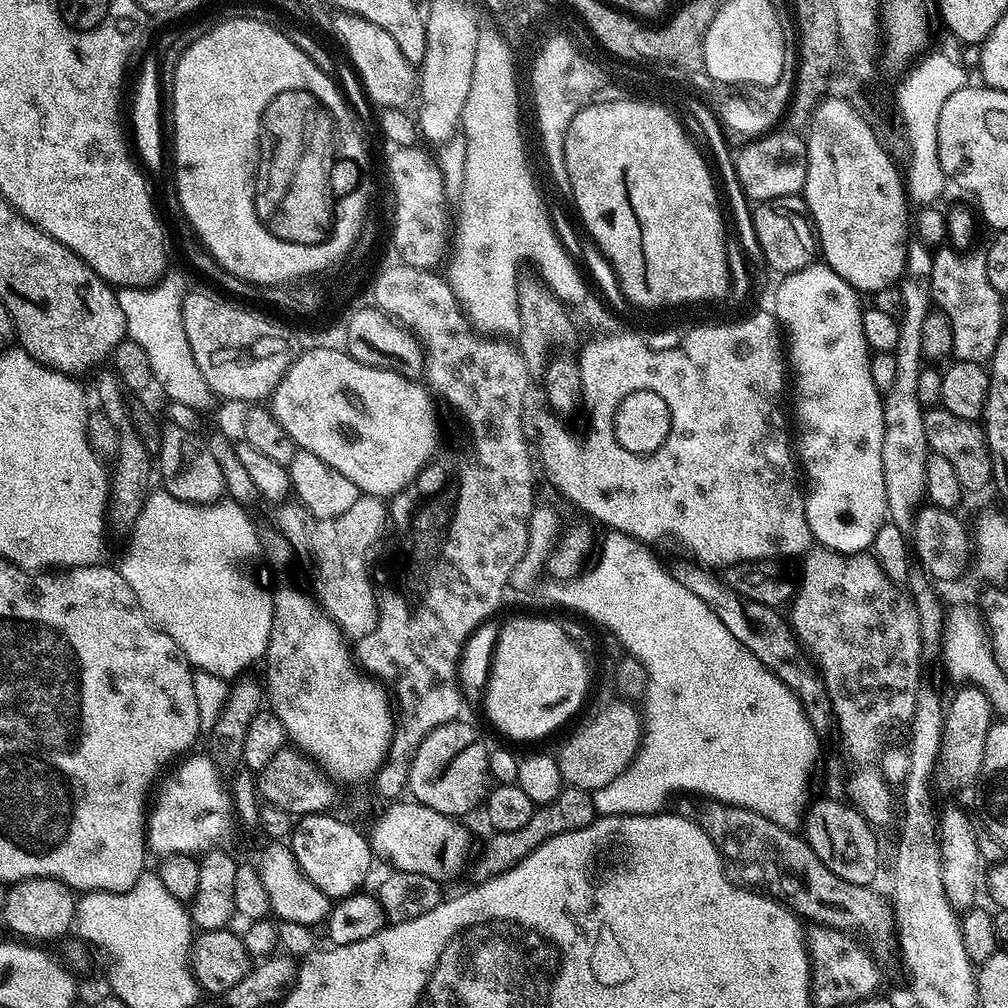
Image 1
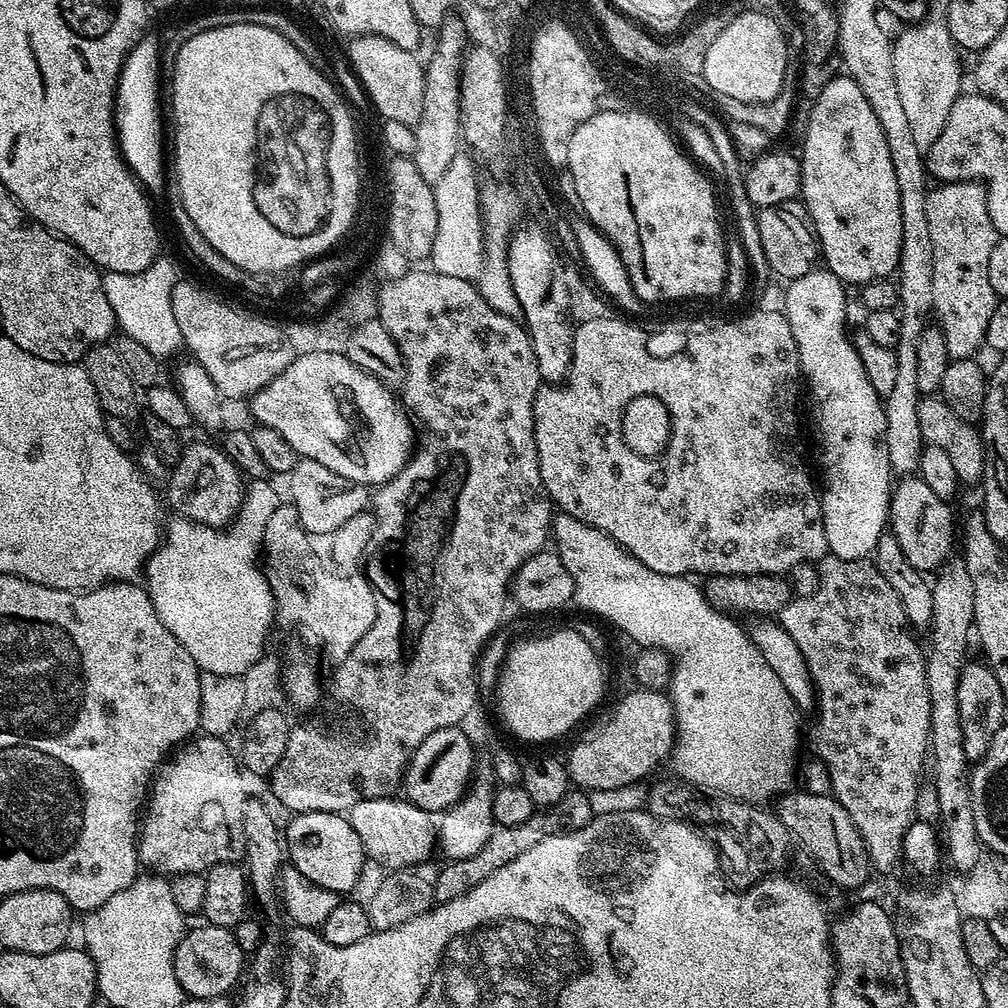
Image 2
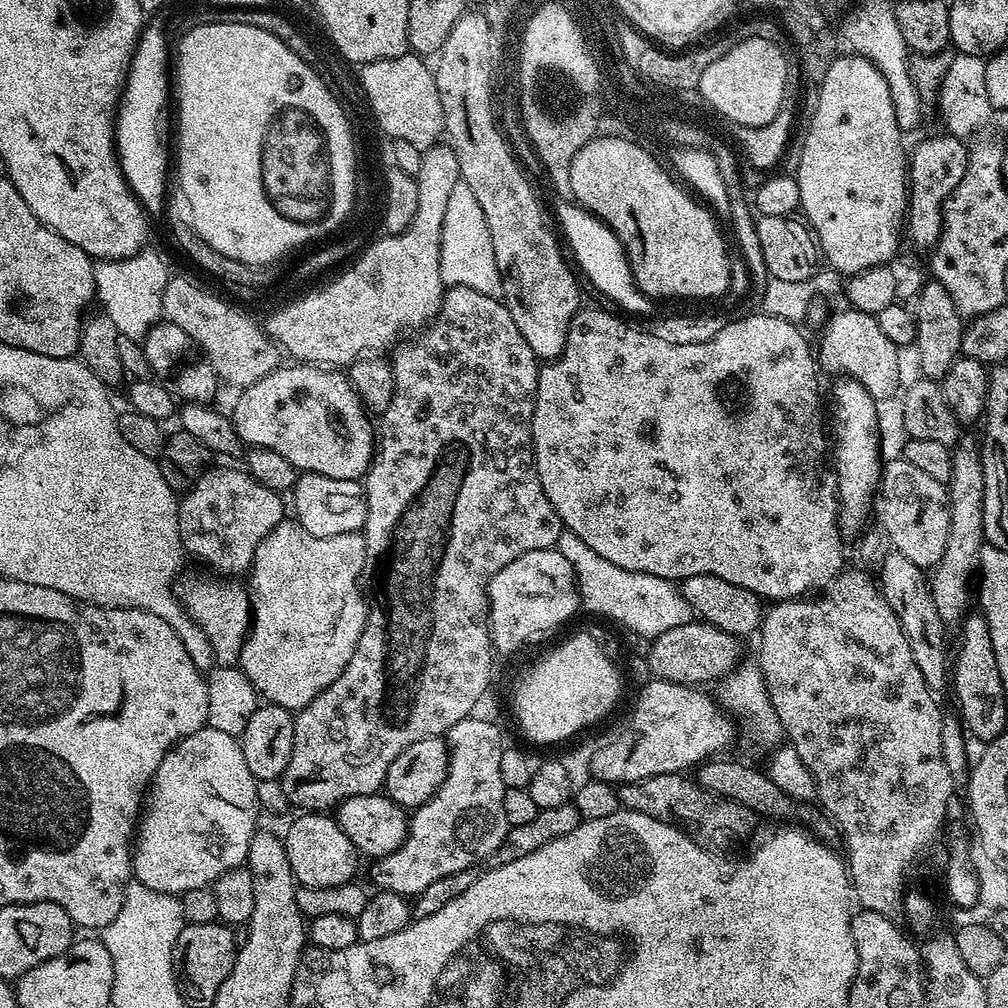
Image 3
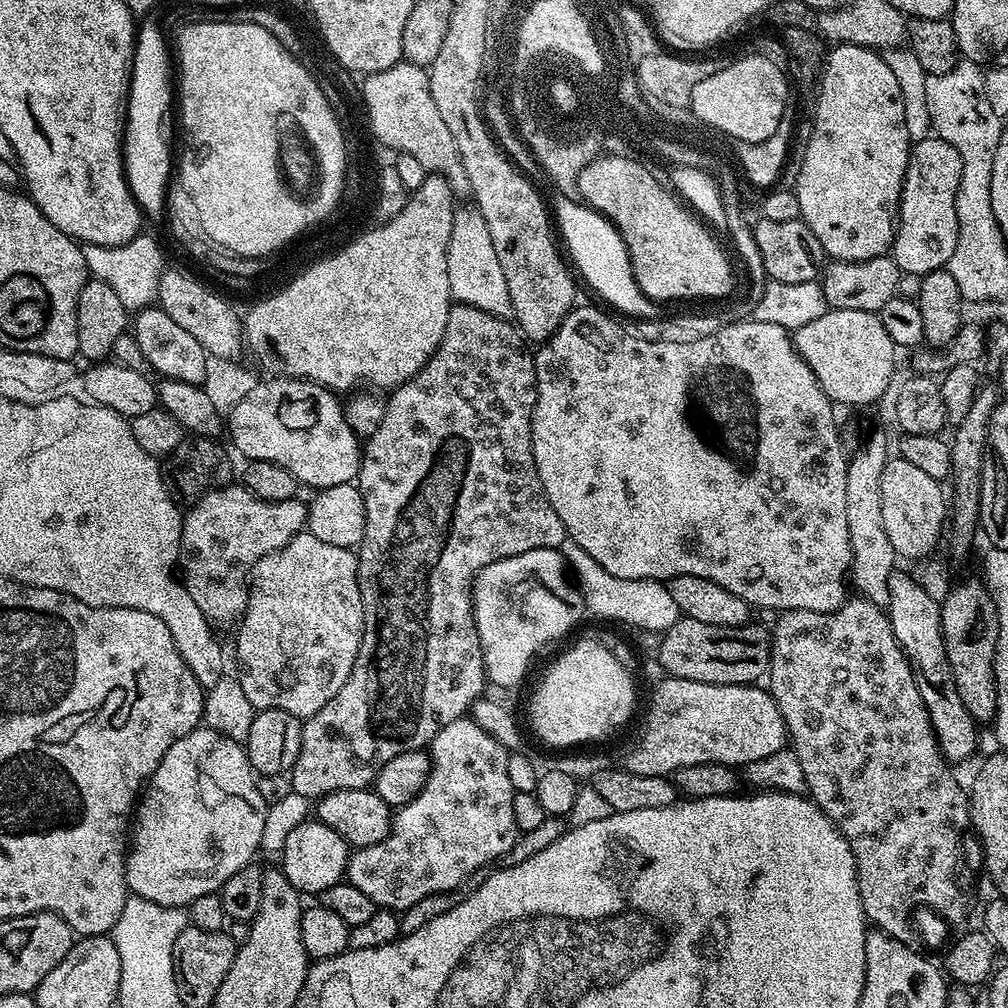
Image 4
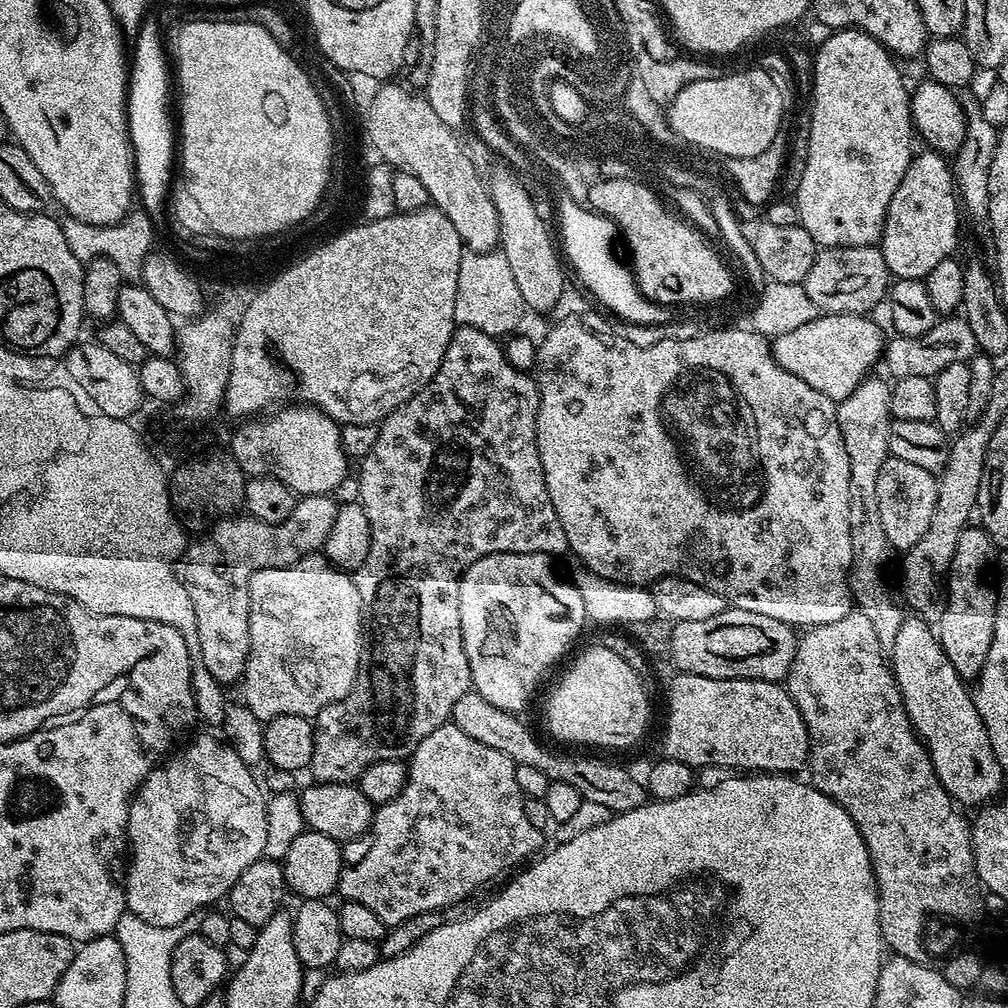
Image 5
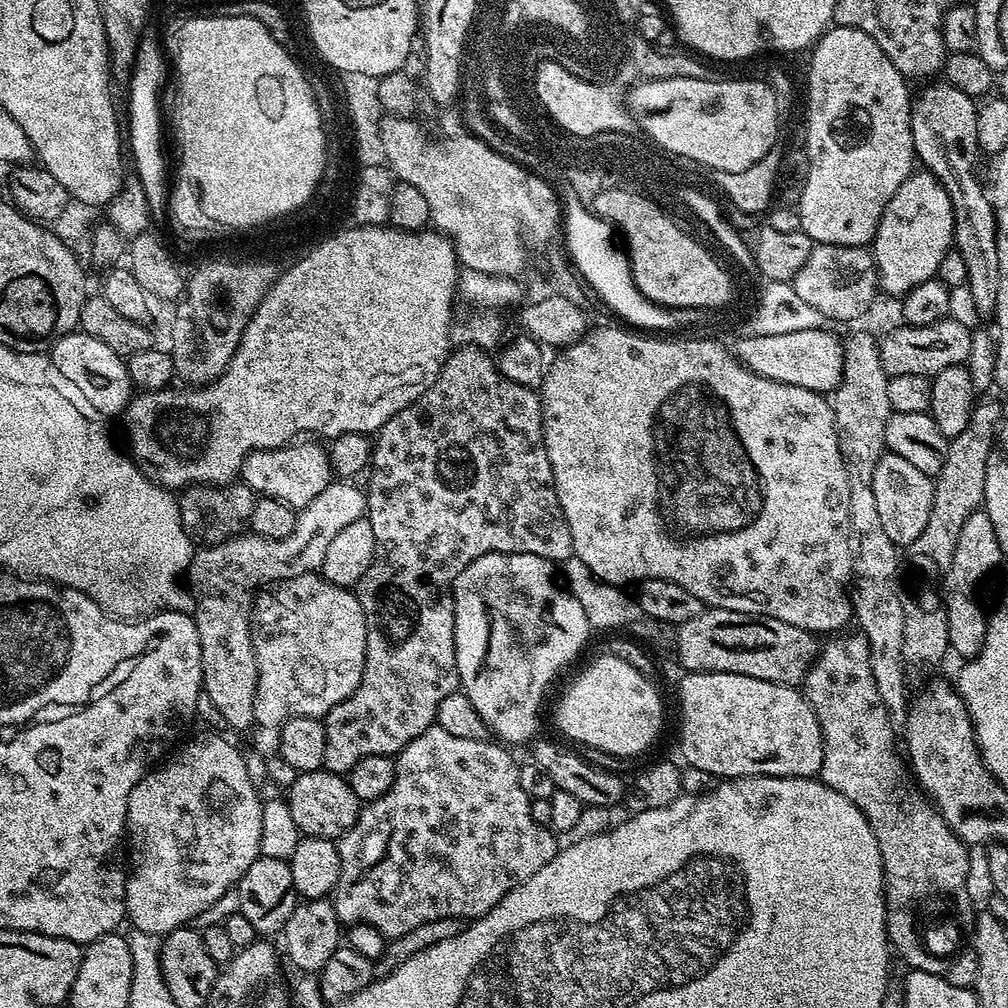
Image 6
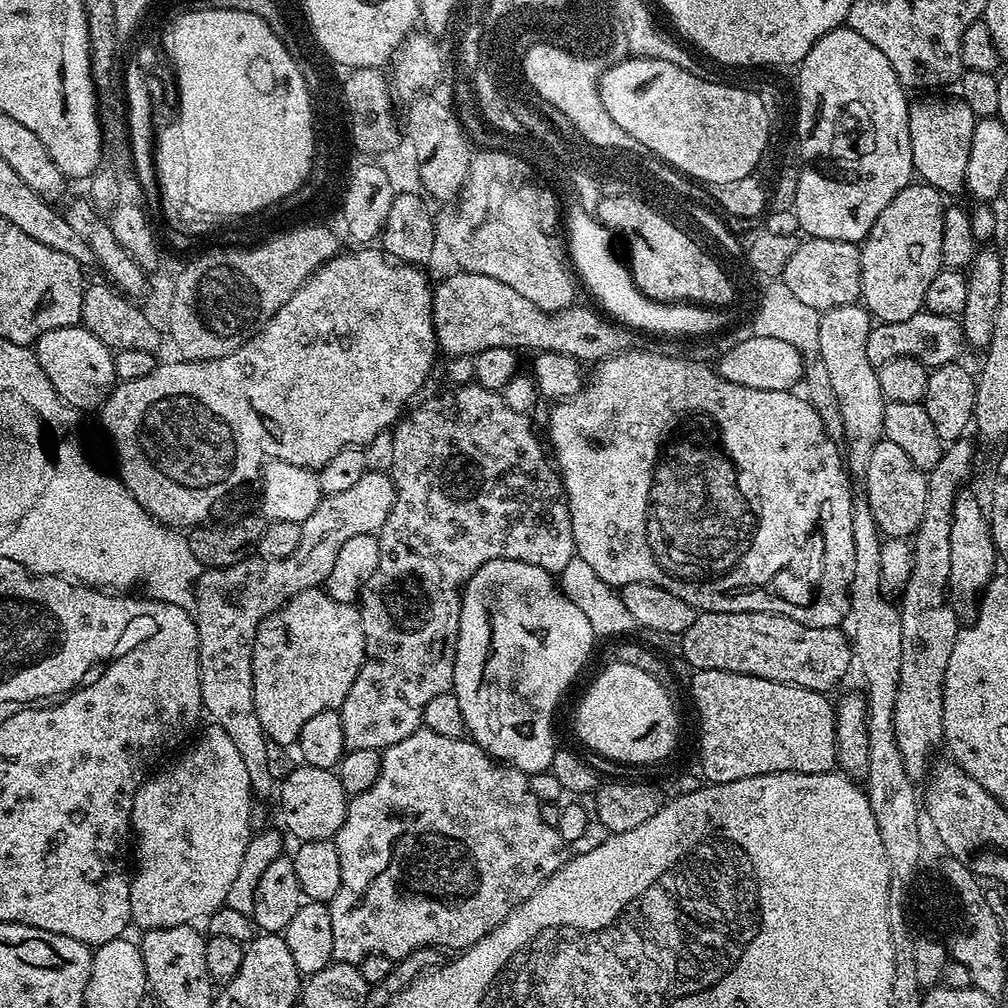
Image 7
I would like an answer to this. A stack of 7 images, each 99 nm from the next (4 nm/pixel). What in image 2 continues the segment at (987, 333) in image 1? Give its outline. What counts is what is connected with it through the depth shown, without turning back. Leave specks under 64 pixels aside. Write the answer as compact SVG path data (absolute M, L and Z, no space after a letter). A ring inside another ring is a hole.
M949 181L933 187L926 200L926 220L933 243L933 311L944 331L949 359L968 360L985 345L986 328L998 299L988 278L988 262L1000 235L989 214L987 187L981 181Z

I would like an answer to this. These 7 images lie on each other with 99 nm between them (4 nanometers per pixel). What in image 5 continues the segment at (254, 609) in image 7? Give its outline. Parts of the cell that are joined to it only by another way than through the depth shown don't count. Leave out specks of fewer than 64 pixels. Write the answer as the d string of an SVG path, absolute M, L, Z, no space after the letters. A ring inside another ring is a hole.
M331 495L300 496L294 510L279 524L267 524L265 520L256 520L247 514L233 514L220 518L211 525L212 528L201 540L187 545L182 557L182 579L186 594L190 594L190 602L194 606L194 618L198 630L198 646L200 660L214 678L225 686L239 681L244 675L244 662L248 659L250 646L250 626L248 611L248 580L258 570L263 568L281 568L287 564L298 562L302 554L316 554L323 549L324 539L330 532L330 526L336 517L337 501L332 501Z

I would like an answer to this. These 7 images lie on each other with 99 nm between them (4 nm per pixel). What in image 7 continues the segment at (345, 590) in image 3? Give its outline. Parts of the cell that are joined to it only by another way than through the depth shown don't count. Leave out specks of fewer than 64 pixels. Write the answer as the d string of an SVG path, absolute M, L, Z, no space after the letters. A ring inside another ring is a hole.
M307 588L287 600L276 612L271 612L256 629L252 651L254 710L269 741L273 745L295 745L302 726L306 726L306 718L339 709L346 694L350 694L350 686L354 686L358 678L363 660L364 631L360 609L356 604L334 602L334 598L320 588Z

